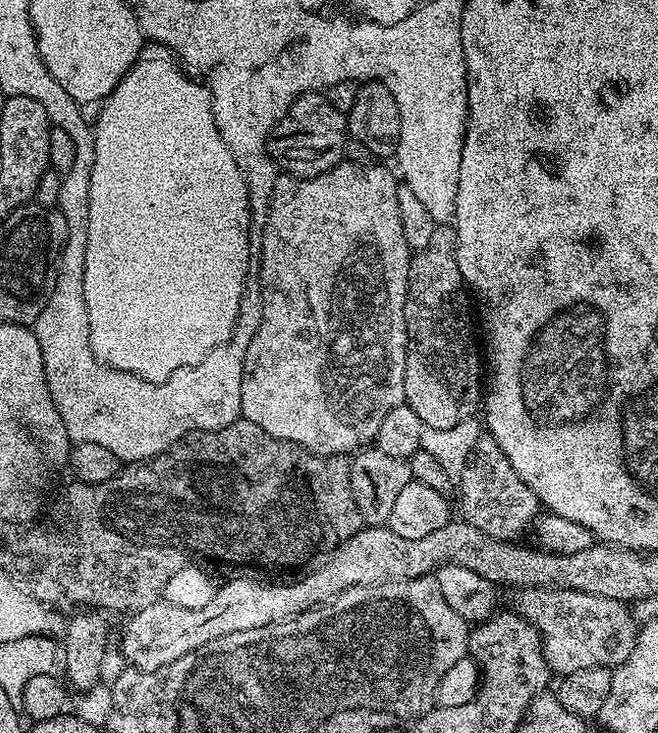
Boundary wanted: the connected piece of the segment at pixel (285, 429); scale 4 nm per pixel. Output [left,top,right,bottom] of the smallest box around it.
[240,162,410,456]

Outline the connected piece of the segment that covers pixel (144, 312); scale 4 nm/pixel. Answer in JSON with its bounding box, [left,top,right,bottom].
[84,59,248,376]

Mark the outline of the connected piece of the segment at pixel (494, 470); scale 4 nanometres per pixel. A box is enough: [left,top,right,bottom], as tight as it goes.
[458,438,542,541]

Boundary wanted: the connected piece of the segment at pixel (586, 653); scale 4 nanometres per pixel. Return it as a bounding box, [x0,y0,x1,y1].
[518,587,638,674]

